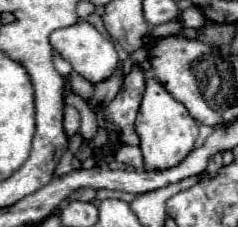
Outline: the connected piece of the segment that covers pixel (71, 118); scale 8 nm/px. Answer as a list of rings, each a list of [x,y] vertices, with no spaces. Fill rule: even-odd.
[[[67,105],[67,107],[65,107],[65,131],[67,131],[69,137],[75,135],[75,133],[79,131],[79,123],[81,123],[81,115],[79,115],[79,111],[77,111],[75,107]]]

